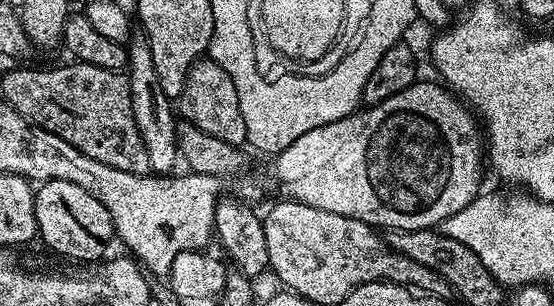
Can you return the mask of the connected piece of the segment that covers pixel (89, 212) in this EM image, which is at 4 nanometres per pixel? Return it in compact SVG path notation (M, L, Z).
M45 181L35 194L36 231L41 242L44 240L54 252L72 261L96 263L105 256L103 253L107 251L108 244L114 241L110 211L106 211L90 191L78 187L78 183Z

